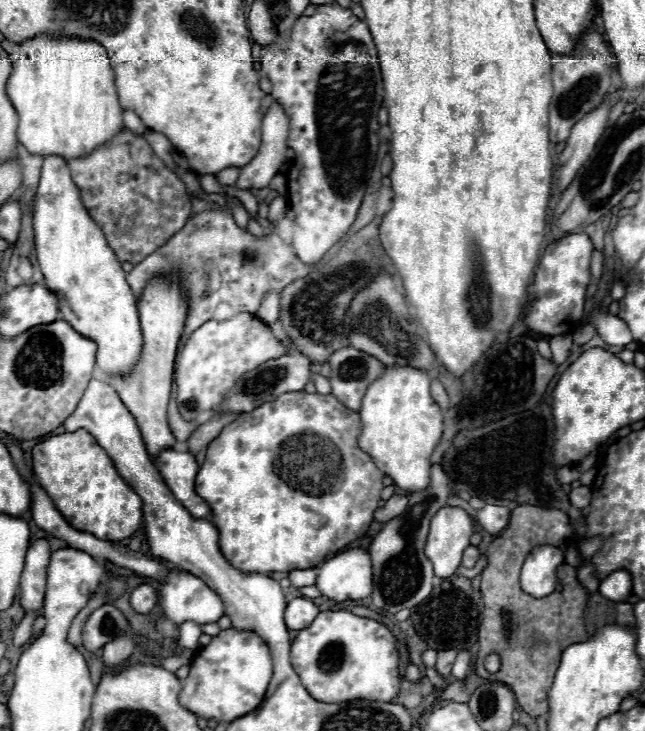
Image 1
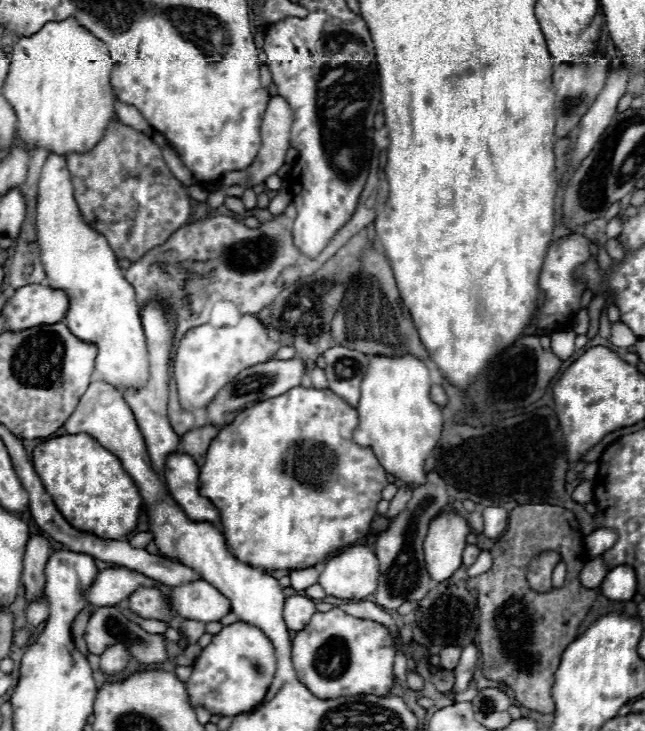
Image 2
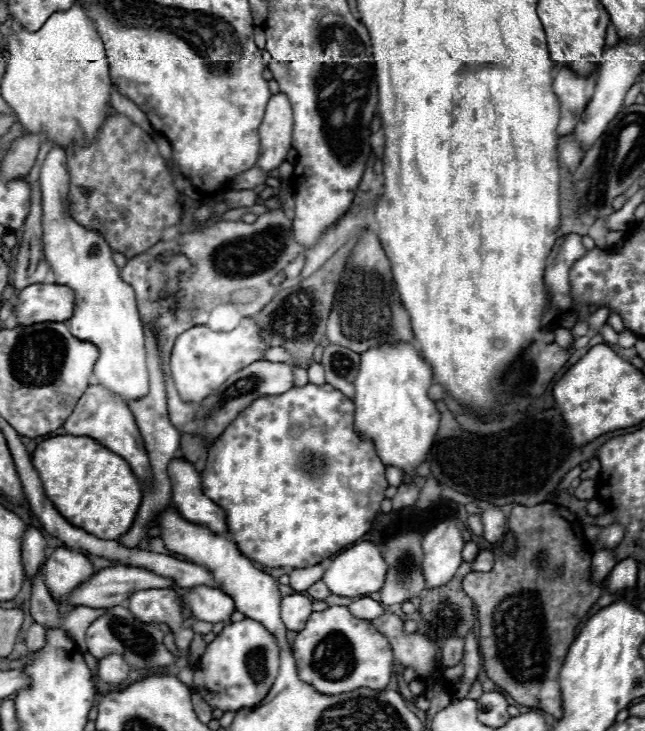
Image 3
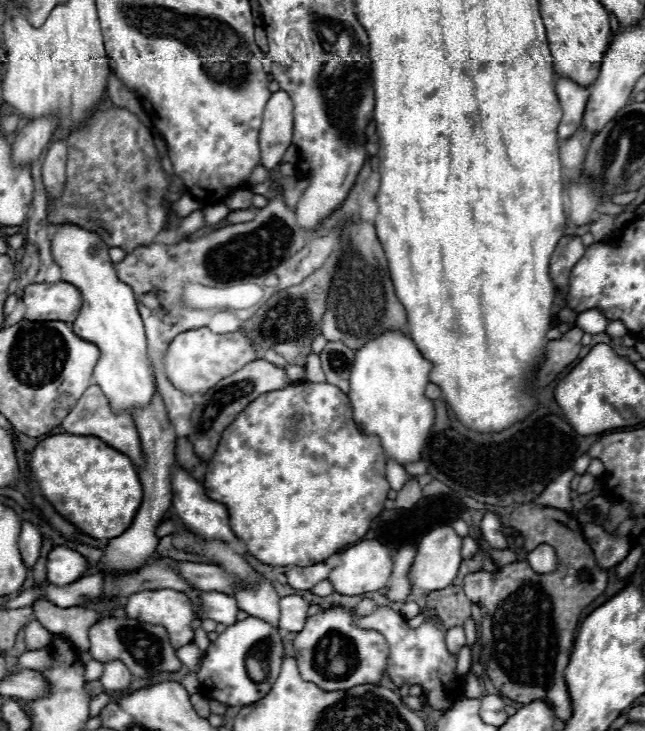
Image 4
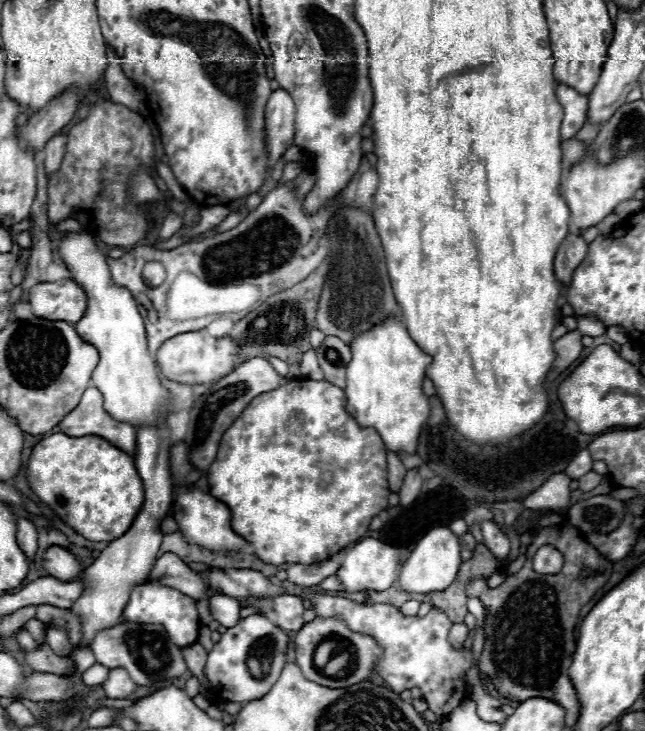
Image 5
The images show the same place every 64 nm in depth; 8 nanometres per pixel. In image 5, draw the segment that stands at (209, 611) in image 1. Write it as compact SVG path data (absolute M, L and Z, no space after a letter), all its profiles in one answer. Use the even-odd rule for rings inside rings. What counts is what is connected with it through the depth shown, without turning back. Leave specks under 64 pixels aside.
M214 594L210 596L210 614L222 626L232 628L240 622L240 602L224 594Z

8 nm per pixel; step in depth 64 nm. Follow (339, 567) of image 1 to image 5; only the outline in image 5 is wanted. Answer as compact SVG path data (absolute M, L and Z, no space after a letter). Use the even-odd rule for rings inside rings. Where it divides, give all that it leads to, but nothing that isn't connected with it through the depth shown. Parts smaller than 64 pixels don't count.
M364 538L356 546L348 550L342 566L336 576L346 592L362 592L362 590L386 590L390 588L400 574L400 548L384 544L374 538Z

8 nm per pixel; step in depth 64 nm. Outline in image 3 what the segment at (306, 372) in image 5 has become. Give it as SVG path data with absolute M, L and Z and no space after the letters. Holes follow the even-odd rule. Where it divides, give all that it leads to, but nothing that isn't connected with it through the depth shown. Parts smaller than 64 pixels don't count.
M312 362L312 364L310 364L310 368L308 368L308 378L310 378L310 382L312 382L312 384L322 386L322 384L326 382L326 380L324 380L324 368L322 368L322 364Z

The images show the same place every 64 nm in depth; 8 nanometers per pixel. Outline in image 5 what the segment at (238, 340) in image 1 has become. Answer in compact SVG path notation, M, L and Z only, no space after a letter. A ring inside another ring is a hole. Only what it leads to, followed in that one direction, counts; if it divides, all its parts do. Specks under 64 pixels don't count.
M208 330L176 334L168 342L164 342L162 348L158 350L158 364L162 368L162 374L174 382L188 384L188 386L210 384L228 376L228 372L238 368L236 364L238 358L240 358L240 344L236 344L236 340L210 336Z

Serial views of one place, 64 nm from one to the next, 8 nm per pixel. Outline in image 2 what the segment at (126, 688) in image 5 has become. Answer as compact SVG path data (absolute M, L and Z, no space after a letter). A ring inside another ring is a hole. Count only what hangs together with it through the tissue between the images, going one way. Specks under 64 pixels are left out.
M112 644L100 656L100 670L108 676L118 676L126 668L130 656L126 644Z

